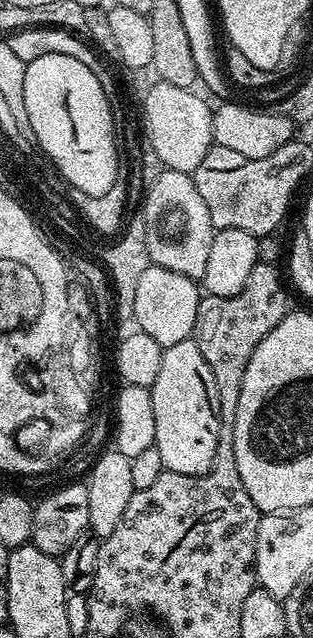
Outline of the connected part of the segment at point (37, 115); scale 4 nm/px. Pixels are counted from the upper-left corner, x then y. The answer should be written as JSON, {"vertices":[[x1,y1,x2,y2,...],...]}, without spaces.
{"vertices":[[48,53,47,56,39,57,36,61,26,65,26,72,24,73,24,105,28,109,28,121,32,121,32,133,36,137,41,154,46,154,55,169,69,181,72,187,80,189,80,193,99,195,100,193,108,193,108,188,110,187,110,118,103,111,107,106,107,101,93,89,93,86,94,82,90,80,90,71,87,70,84,63,61,53]]}

